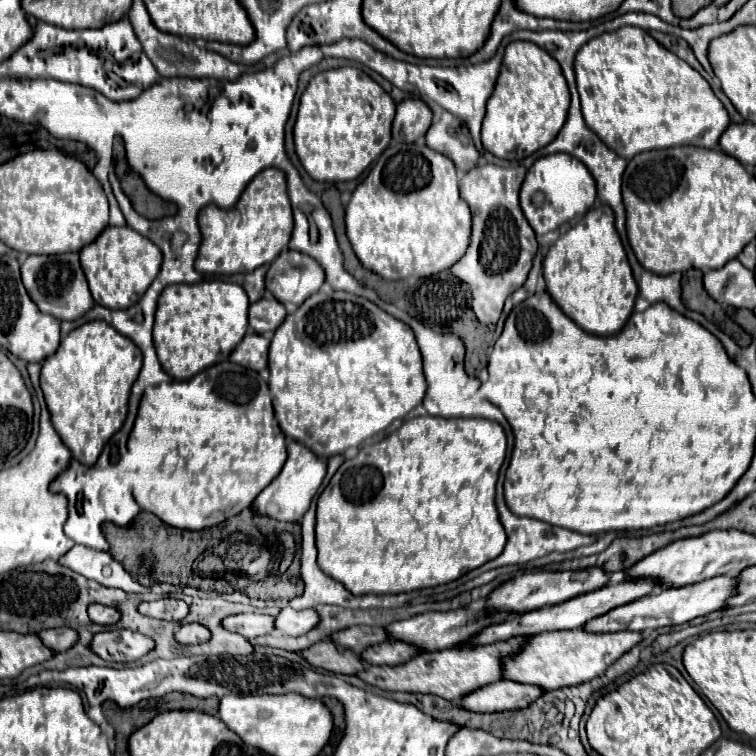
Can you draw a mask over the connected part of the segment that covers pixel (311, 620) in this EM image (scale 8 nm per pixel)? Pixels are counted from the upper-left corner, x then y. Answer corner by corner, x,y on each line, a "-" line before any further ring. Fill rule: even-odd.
282,608
282,612
276,616
274,626
282,634
288,636
302,636
310,632
318,624
318,614
314,610
294,610
294,608

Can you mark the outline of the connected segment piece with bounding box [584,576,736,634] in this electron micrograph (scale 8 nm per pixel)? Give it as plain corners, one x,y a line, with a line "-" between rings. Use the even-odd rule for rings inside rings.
718,576
718,578
710,578
710,580
704,580
704,582
678,586
678,588
662,588
658,594
648,594
640,600
622,604
620,608
612,608
604,616
598,616
596,620
586,622
584,632
592,632
592,634
622,632
622,630
642,632
646,628
656,630
656,628
664,628
664,626
684,624
692,618
706,616
714,610
724,608
726,600
734,594
734,588
736,588
736,578
730,578
730,576

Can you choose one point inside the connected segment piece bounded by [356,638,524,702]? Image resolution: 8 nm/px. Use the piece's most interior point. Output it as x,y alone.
453,673

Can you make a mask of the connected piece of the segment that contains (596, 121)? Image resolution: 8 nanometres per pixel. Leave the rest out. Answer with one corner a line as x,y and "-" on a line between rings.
636,26
592,38
576,52
574,72
588,128
626,160
646,150
680,144
716,148
720,134
730,124
728,112
714,96
710,84

